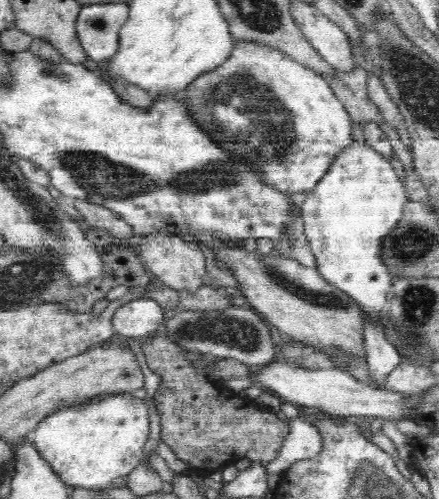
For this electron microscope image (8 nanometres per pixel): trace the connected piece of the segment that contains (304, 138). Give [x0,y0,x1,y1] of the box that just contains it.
[185,40,354,195]

